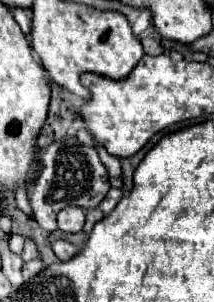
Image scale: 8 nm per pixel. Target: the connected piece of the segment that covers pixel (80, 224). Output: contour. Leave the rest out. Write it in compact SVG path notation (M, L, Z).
M68 206L58 212L58 228L62 232L80 232L84 228L86 214L80 206Z

